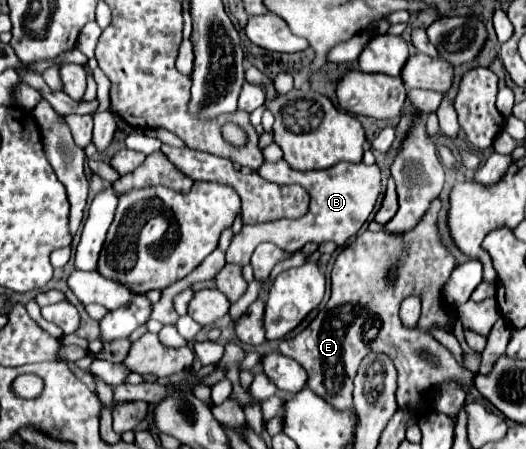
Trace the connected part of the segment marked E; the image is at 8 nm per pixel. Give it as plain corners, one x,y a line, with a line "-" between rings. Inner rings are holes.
435,198
423,220
419,220
419,226
409,234
395,236
385,228
359,234
335,260
327,308
319,312
301,334
285,340
289,352
283,354
291,356
307,370
307,388
315,390
315,394
325,398
331,406
349,408
353,404
353,378
361,360
371,350
385,352
393,358
399,372
397,404
401,408
409,406
425,412
425,392
447,378
463,380
465,390
469,392
471,376
465,376
453,354
431,334
435,326
453,332
453,318
443,298
443,288
455,270
457,260
447,250
437,230
439,212
441,200
-
413,294
421,294
421,318
415,328
405,328
399,318
399,306
-
427,356
433,356
435,360
427,360

